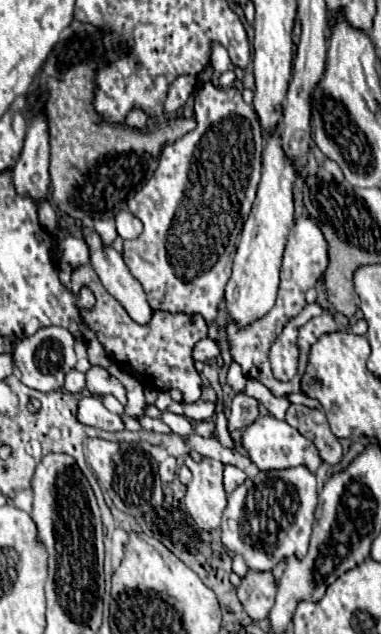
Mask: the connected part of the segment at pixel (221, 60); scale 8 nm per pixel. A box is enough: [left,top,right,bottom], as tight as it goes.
[211,43,235,81]

